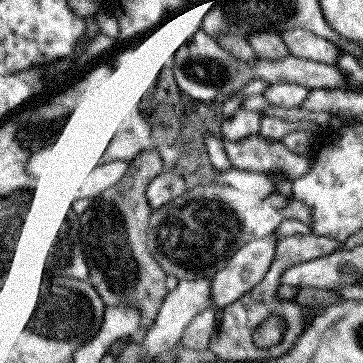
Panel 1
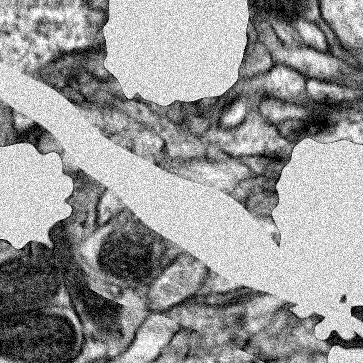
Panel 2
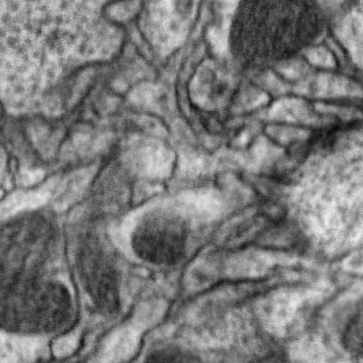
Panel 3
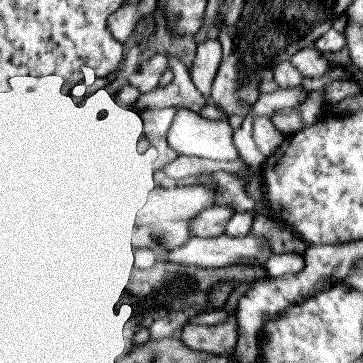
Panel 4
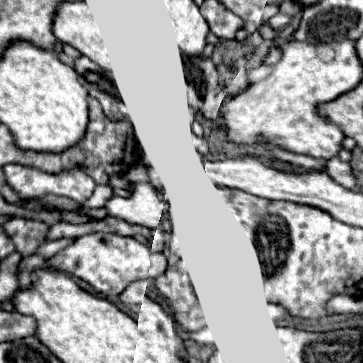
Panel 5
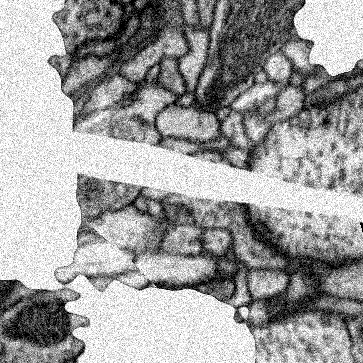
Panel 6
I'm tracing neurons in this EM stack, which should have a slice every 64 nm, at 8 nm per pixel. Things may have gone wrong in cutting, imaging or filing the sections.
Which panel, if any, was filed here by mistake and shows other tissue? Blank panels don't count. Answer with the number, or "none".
5

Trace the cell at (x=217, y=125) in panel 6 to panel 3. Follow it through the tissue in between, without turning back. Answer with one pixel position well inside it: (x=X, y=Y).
(x=151, y=97)

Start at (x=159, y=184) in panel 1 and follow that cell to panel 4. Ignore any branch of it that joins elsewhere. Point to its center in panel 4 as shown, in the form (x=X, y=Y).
(x=160, y=179)

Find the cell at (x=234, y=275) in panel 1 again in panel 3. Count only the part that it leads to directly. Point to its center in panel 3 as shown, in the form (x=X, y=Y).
(x=200, y=276)

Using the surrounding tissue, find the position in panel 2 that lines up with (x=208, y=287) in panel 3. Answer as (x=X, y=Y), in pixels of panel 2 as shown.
(x=177, y=301)

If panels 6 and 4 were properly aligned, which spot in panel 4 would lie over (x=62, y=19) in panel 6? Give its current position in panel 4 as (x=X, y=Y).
(x=62, y=56)

